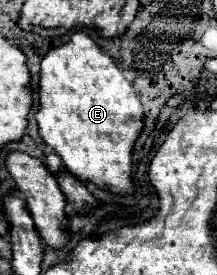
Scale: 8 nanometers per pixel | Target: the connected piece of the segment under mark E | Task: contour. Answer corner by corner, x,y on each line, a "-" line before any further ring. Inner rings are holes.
84,32
72,34
70,42
62,44
62,46
58,46
58,48
52,48
52,50
44,56
44,60
42,60
42,76
40,76
40,108
38,108
38,112
36,112
38,132
40,132
42,140
44,140
48,146
52,146
52,148
56,150
56,154
62,158
62,162
66,164
66,170
70,170
72,176
78,176
78,180
82,180
82,182
92,182
92,184
96,184
98,188
108,190
108,192
114,192
114,194
132,194
132,192
134,192
134,184
132,184
132,176
130,176
130,174
132,174
132,150
134,150
134,144
136,144
136,140
138,140
138,136
140,136
140,132
142,132
142,128
144,128
144,116
146,116
146,114
144,114
144,108
142,108
142,104
140,104
138,94
134,94
134,86
124,78
124,74
122,74
122,70
116,66
116,62
114,62
110,56
106,56
106,52
102,52
102,50
94,44
94,40
92,40
90,36
86,36

